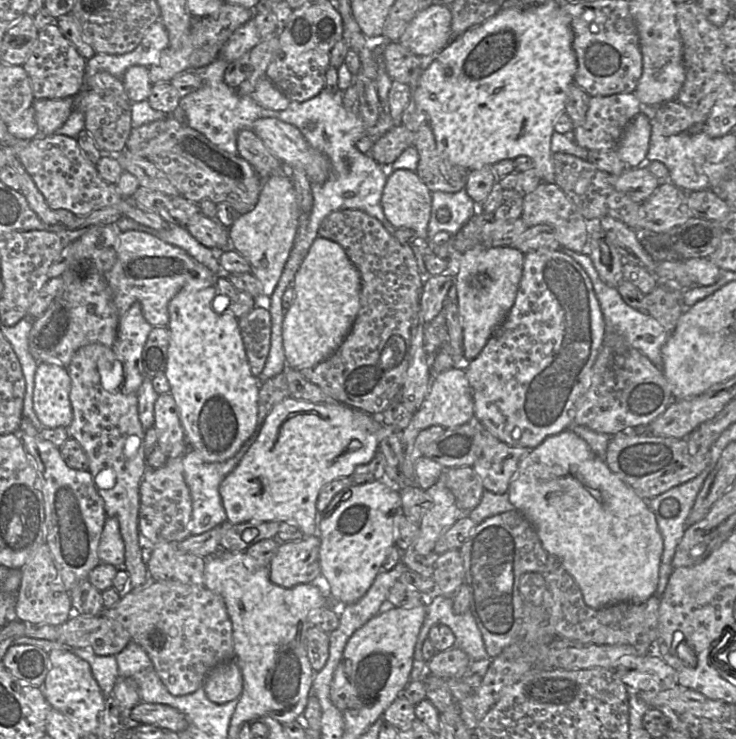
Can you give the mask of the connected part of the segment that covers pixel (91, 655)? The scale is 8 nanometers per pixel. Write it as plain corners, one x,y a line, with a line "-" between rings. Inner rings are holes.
56,644
56,648
64,648
86,660
98,682
103,695
107,699
112,695
113,687
119,677
117,658
115,655
97,655
88,648
76,648
66,644

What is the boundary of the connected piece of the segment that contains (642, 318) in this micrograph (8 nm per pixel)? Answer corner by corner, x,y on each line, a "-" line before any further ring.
563,246
557,249
574,259
589,276
595,295
604,318
606,333
620,336
624,343
644,354
654,365
661,368
661,348
665,344
669,333
658,323
656,319
646,312
641,312
629,306
622,299
615,287
605,284
599,277
588,253
578,253

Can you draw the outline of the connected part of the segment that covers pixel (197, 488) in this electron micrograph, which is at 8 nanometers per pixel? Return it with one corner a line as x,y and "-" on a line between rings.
256,428
254,434
243,444
235,456
227,461
207,462
194,449
188,449
182,456
183,475
192,502
191,520
188,525
191,536
207,532
227,520
227,515
219,493
219,486
224,478
237,466
249,447
254,443
259,430
260,428

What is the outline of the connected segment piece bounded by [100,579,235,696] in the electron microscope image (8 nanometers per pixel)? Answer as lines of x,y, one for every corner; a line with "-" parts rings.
129,579
129,588
126,590
126,592
124,594
121,594
120,600
117,603
115,603
114,605
110,606
110,607
104,607
104,609
101,611
100,615
114,619
115,621
119,622
128,631
128,633
131,637
131,640
133,642
135,642
136,644
138,644
139,646
141,646
145,650
145,652
148,654
148,656
150,657
151,661
154,664
154,667
155,667
155,670
156,670
158,676
162,680
162,682
165,685
165,687
167,688
167,690
174,696
184,696
184,695
191,694
191,693
195,692
200,687
203,687
203,684
204,684
208,674
210,673
210,671
214,667
216,667
217,665
219,665
223,662
226,662
228,660
235,659
232,623
231,623
230,617
229,617
228,612
227,612
225,601
224,601
224,599
221,595
210,591
209,589
207,589
205,586
202,586
202,585
184,584
184,583
181,583
181,582
178,582
178,581
154,581
154,580
149,580
149,582
144,586
137,587
137,588
130,588
130,579

